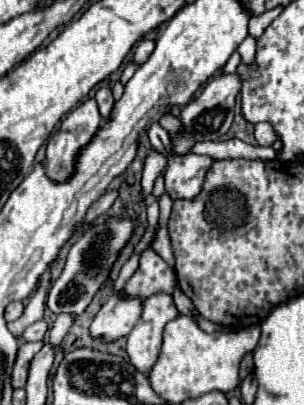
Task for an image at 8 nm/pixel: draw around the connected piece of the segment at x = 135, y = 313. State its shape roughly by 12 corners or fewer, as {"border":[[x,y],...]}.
{"border":[[114,291],[90,331],[108,341],[132,331],[142,299]]}

